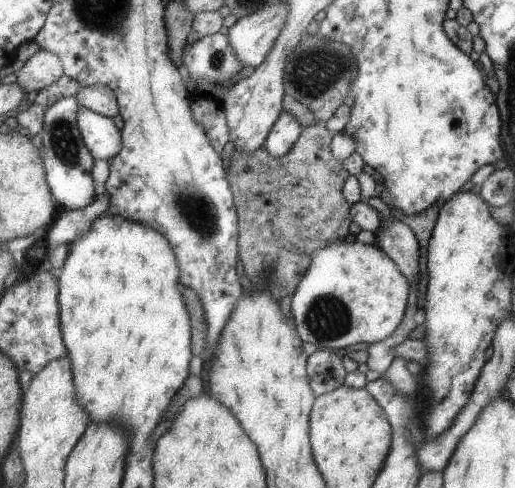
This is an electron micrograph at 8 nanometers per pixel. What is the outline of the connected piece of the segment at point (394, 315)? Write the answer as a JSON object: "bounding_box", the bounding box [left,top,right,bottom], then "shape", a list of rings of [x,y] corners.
{"bounding_box":[291,240,410,350],"shape":[[[337,240],[313,252],[310,267],[299,280],[291,303],[297,333],[319,350],[377,343],[401,323],[410,286],[410,279],[376,243]]]}

